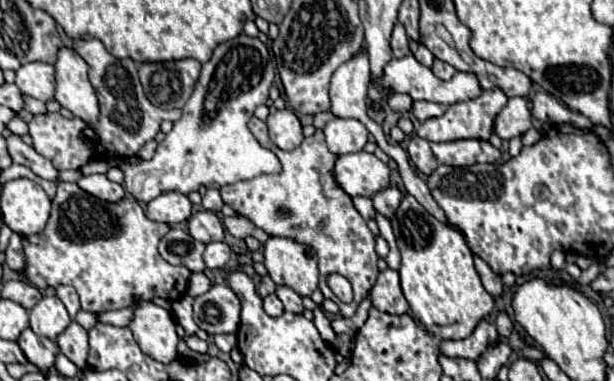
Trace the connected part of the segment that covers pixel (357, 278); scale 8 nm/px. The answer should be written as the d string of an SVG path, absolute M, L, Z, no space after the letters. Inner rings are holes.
M253 117L249 121L249 129L251 133L255 135L255 139L259 143L263 143L263 147L271 149L281 165L283 165L283 171L279 175L259 175L255 179L249 179L249 181L239 181L235 185L225 185L221 187L221 197L227 205L231 205L237 213L249 217L259 229L263 229L267 235L271 237L287 237L287 239L293 239L297 243L303 243L303 245L309 245L311 249L315 249L317 253L317 267L319 271L319 284L318 287L323 293L325 299L331 299L339 305L341 309L341 315L343 317L353 317L359 303L369 295L371 287L375 285L375 279L379 275L379 269L377 269L377 253L375 253L375 235L369 231L367 227L367 221L359 215L359 211L355 209L353 205L353 199L339 187L337 179L335 179L335 173L333 173L333 165L337 161L337 155L333 155L327 145L325 145L325 135L321 129L317 129L311 137L305 137L301 147L293 149L293 151L281 151L279 147L273 145L273 141L269 139L269 133L267 133L267 123ZM331 273L339 273L343 275L345 279L349 279L349 283L353 285L353 293L355 293L355 299L353 303L343 303L335 297L335 293L329 289L327 285L327 277Z

